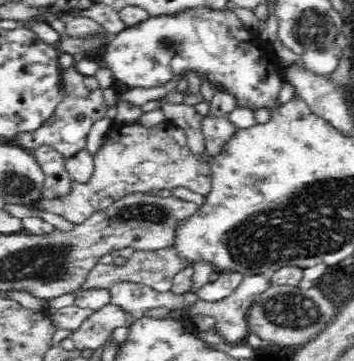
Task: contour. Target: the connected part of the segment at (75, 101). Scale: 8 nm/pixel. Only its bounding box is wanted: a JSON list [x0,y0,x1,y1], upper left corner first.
[18,67,108,157]

